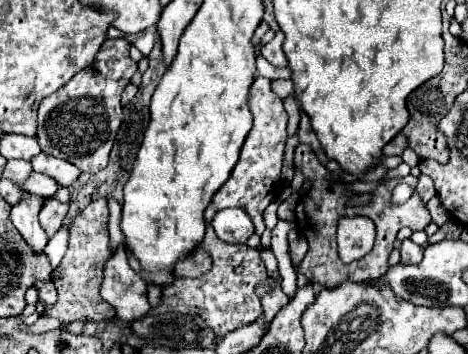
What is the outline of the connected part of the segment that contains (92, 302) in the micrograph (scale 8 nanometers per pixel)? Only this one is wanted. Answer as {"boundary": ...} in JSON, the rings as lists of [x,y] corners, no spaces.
{"boundary":[[[106,198],[92,200],[68,226],[70,228],[70,246],[60,262],[60,266],[52,274],[52,282],[58,290],[58,300],[52,310],[46,314],[58,318],[60,322],[68,324],[74,320],[86,322],[100,322],[114,318],[114,308],[102,300],[100,296],[100,280],[106,260],[110,258],[110,238],[108,238],[108,206]]]}

